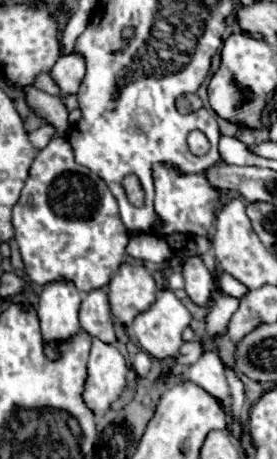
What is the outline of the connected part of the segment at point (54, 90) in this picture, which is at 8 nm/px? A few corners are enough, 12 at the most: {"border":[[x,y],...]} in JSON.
{"border":[[49,75],[37,77],[35,87],[51,95],[59,93],[59,85]]}

